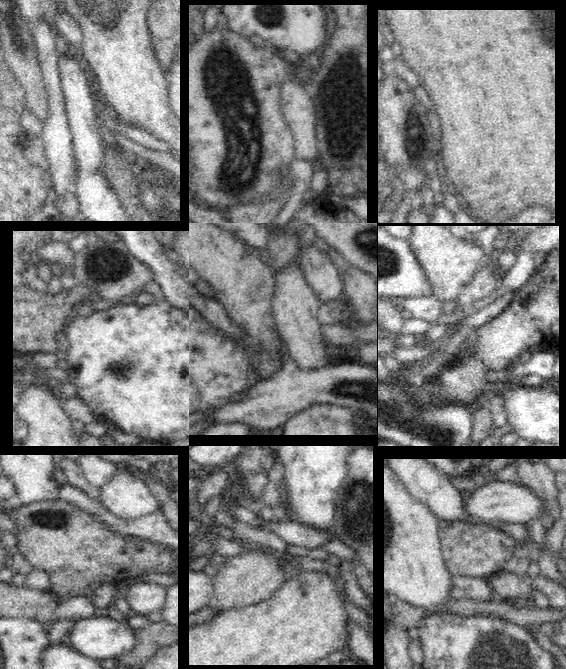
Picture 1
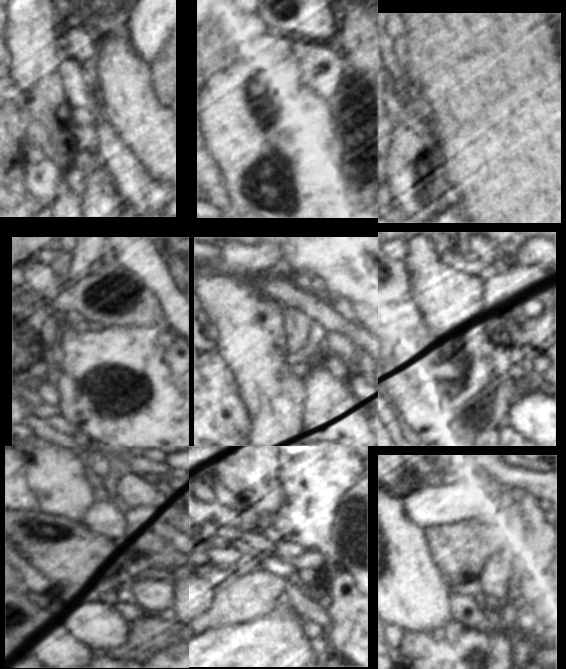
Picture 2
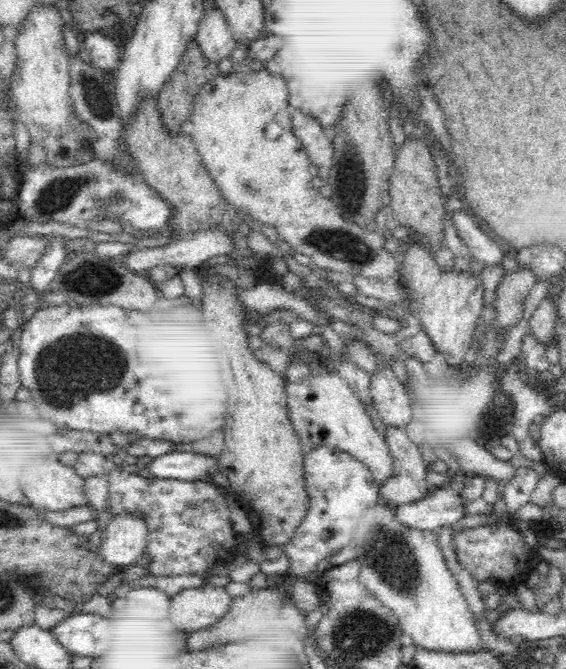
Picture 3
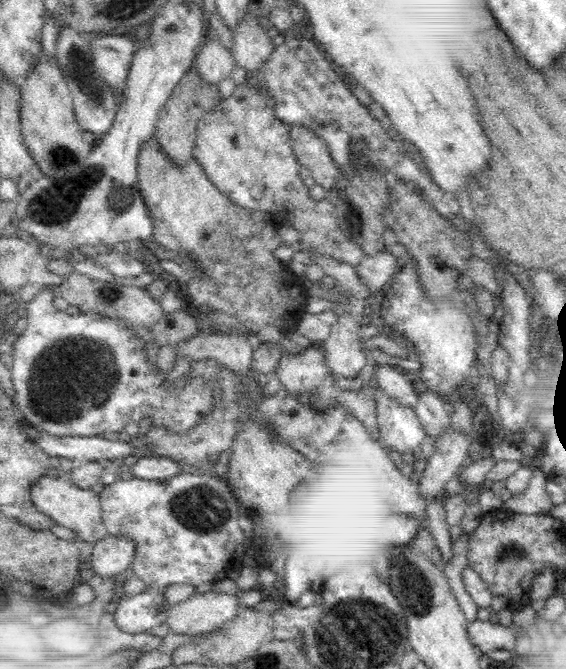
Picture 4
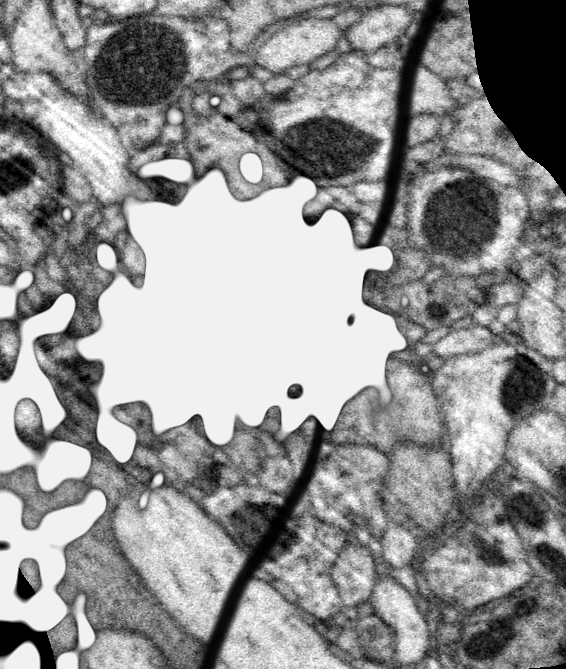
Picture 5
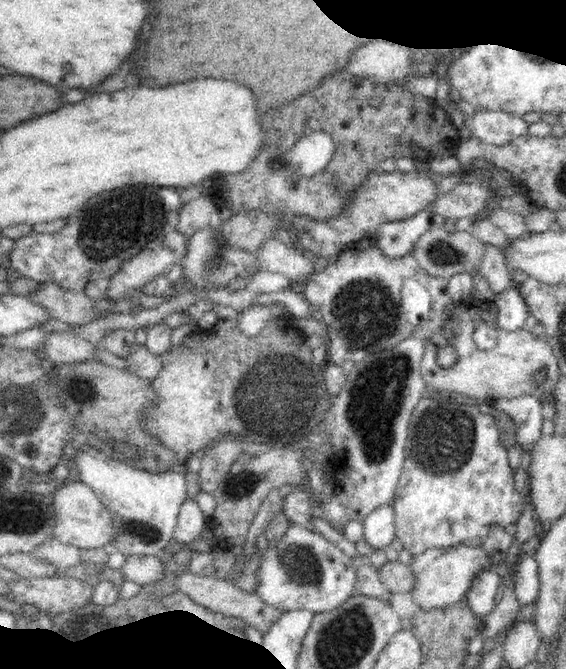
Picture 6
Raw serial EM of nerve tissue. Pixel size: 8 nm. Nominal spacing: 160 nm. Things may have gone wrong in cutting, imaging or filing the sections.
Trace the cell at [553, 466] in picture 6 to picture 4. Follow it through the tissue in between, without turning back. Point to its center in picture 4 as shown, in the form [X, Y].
[202, 614]

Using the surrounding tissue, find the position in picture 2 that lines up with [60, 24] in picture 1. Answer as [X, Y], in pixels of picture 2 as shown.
[61, 28]

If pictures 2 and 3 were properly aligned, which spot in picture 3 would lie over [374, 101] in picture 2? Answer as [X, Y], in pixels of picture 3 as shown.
[366, 107]

